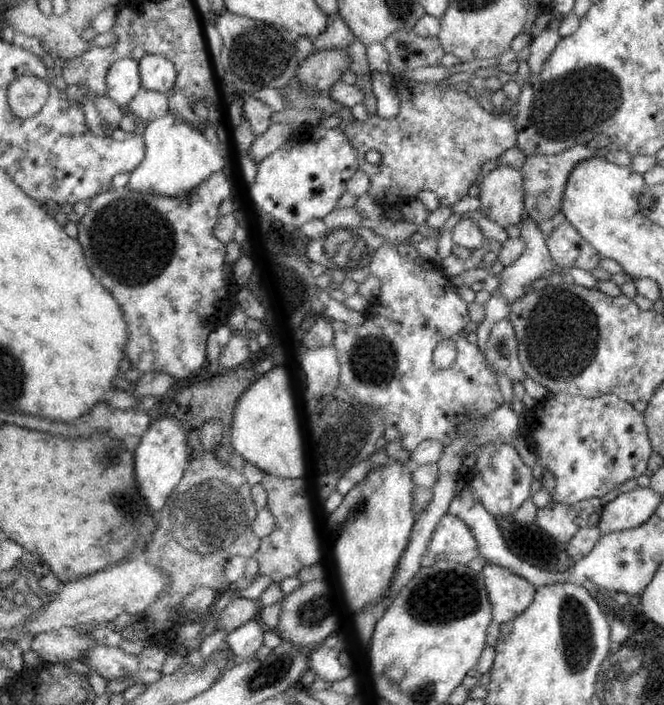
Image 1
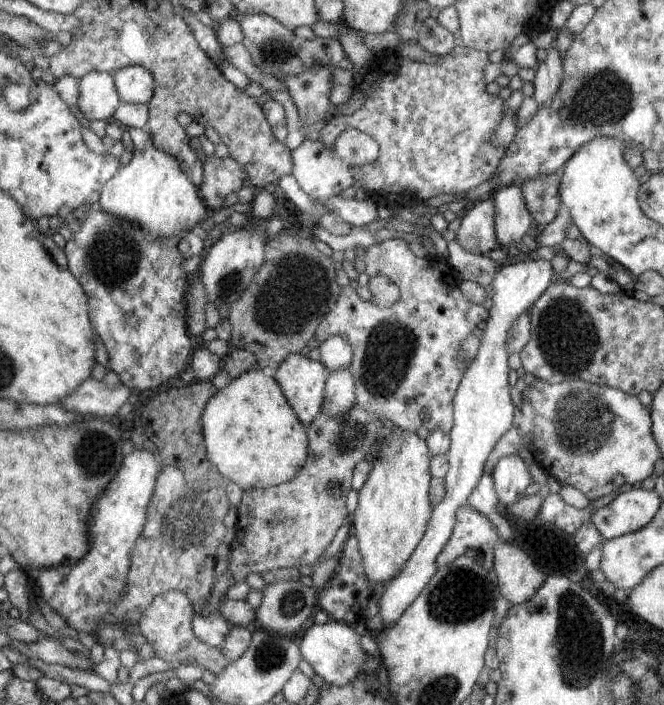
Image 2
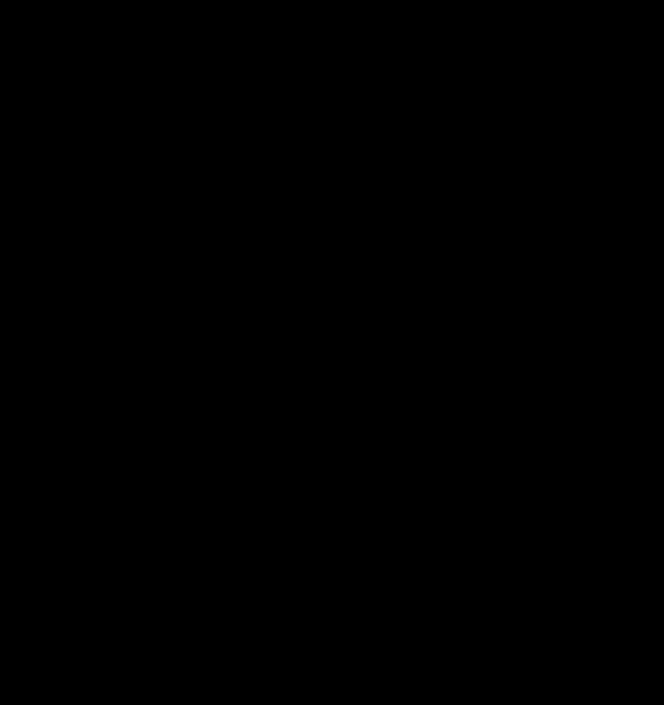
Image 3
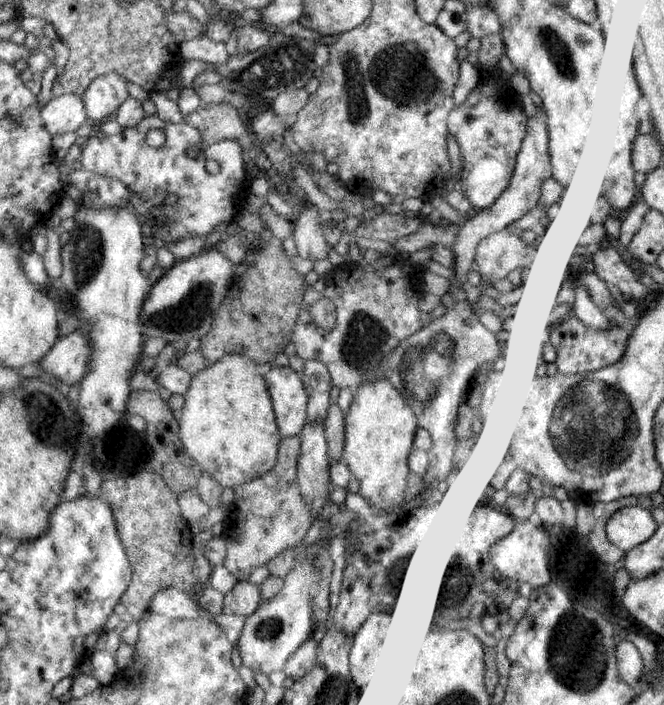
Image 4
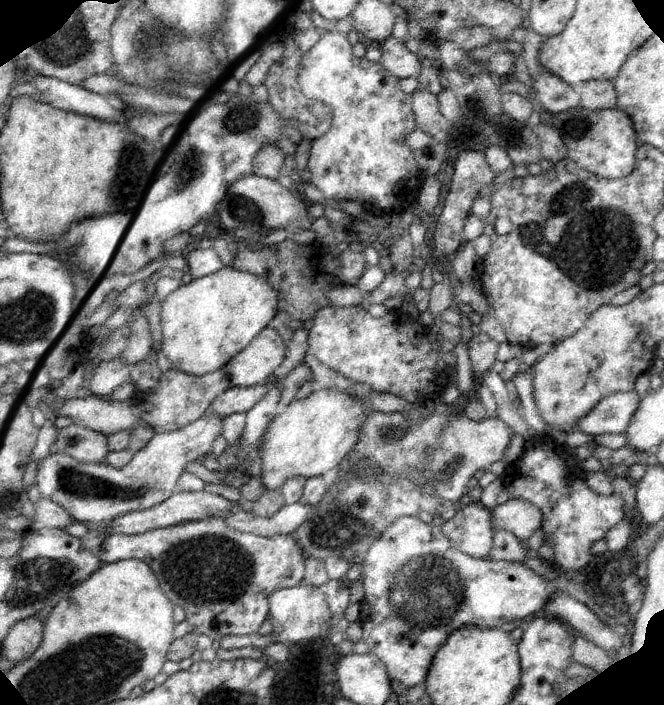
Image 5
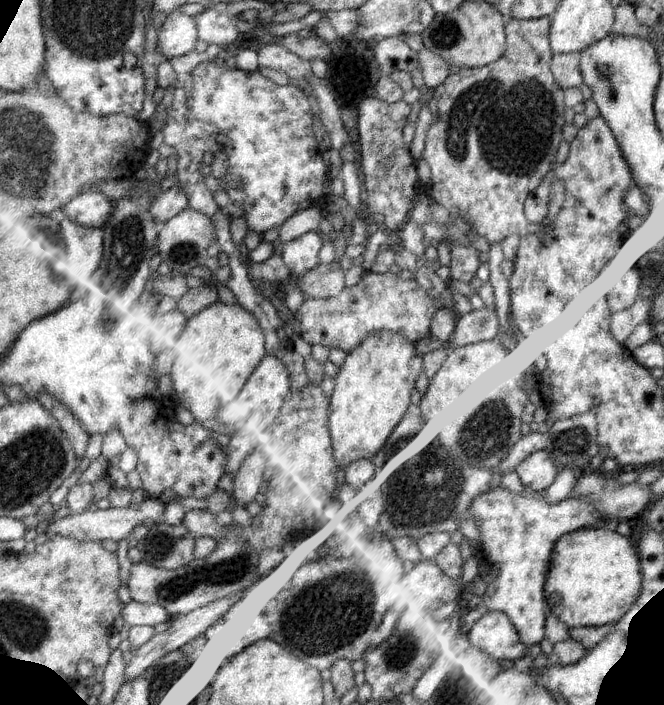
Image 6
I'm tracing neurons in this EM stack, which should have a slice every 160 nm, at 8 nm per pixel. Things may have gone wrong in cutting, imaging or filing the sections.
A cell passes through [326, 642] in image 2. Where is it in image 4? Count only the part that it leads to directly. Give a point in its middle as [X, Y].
[304, 660]

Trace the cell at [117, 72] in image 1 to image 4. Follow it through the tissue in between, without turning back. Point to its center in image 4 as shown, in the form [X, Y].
[65, 115]

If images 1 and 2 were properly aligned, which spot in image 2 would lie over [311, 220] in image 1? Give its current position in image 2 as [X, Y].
[331, 214]

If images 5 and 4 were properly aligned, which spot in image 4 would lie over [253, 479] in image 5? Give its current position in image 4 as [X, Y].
[378, 486]

